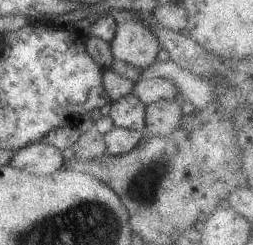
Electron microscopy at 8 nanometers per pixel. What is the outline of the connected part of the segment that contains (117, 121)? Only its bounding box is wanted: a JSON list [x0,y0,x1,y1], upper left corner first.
[109,94,145,132]

